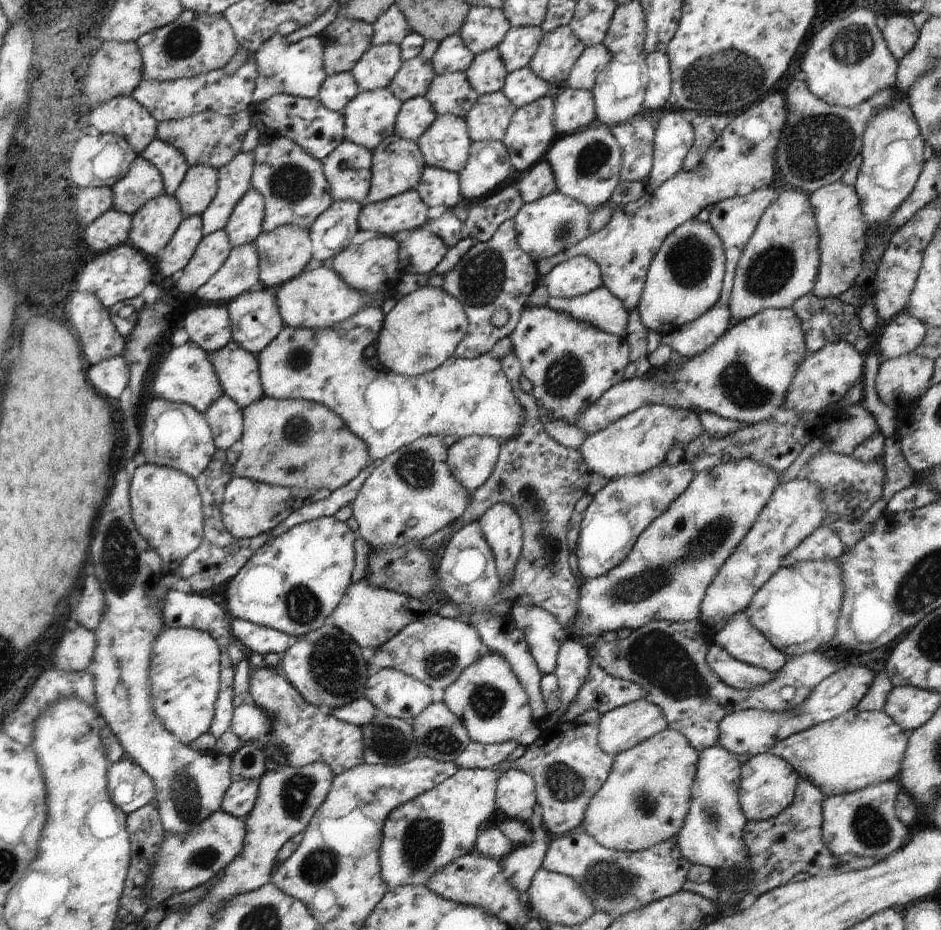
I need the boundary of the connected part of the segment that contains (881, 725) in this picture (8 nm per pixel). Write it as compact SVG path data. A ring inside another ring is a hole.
M852 710L778 741L769 752L790 763L800 776L812 781L826 797L831 797L897 780L908 736L909 733L883 710Z

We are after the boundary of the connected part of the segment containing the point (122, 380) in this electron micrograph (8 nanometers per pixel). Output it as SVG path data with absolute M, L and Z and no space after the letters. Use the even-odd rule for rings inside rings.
M120 356L104 359L102 362L90 365L88 378L104 394L106 398L119 400L120 394L127 387L129 368L126 361Z

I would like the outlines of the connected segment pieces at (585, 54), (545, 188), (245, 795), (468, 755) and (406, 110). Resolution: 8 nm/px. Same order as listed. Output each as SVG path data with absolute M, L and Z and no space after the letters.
M603 44L585 47L572 65L566 79L567 86L591 91L596 84L596 77L608 66L611 60L613 60L613 56Z
M544 159L525 171L524 176L517 181L515 187L523 202L531 203L556 191L557 182L551 166Z
M241 780L233 782L223 794L222 810L244 820L255 805L258 791L258 781Z
M471 740L455 763L459 769L487 769L506 761L517 746L516 741L485 745Z
M425 96L404 101L396 117L394 135L416 143L437 115Z

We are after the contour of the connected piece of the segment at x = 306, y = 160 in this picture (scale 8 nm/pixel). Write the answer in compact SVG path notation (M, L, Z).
M278 134L268 137L260 136L259 143L253 149L254 168L251 176L251 186L263 196L265 209L262 221L263 231L271 231L284 225L296 225L309 230L312 223L322 214L333 201L329 182L324 176L322 163L305 150L302 150L289 138Z

